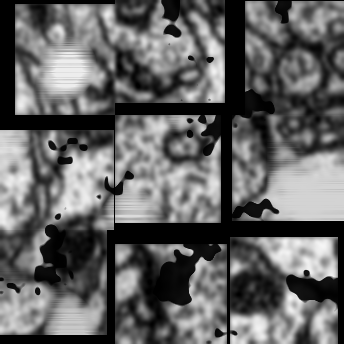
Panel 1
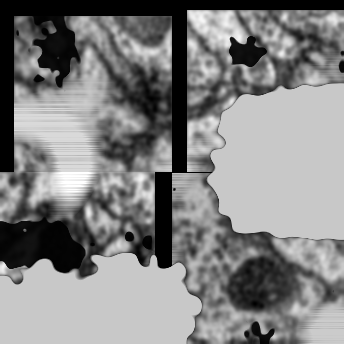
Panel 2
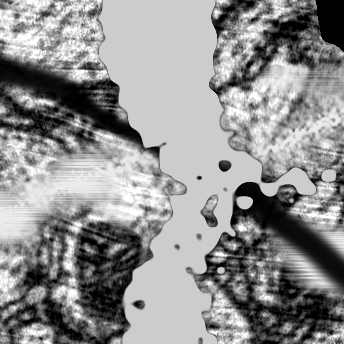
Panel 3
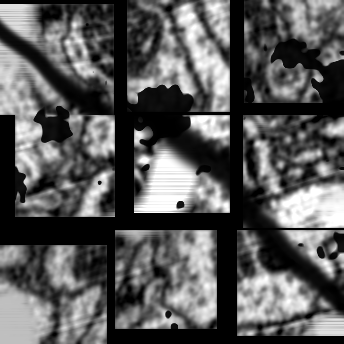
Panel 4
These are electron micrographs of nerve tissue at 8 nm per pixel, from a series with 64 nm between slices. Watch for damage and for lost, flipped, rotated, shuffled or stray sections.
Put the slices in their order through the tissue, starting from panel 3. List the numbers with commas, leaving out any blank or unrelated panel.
3, 2, 1, 4

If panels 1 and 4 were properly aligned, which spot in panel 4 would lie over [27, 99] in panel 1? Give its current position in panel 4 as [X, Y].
[23, 84]

